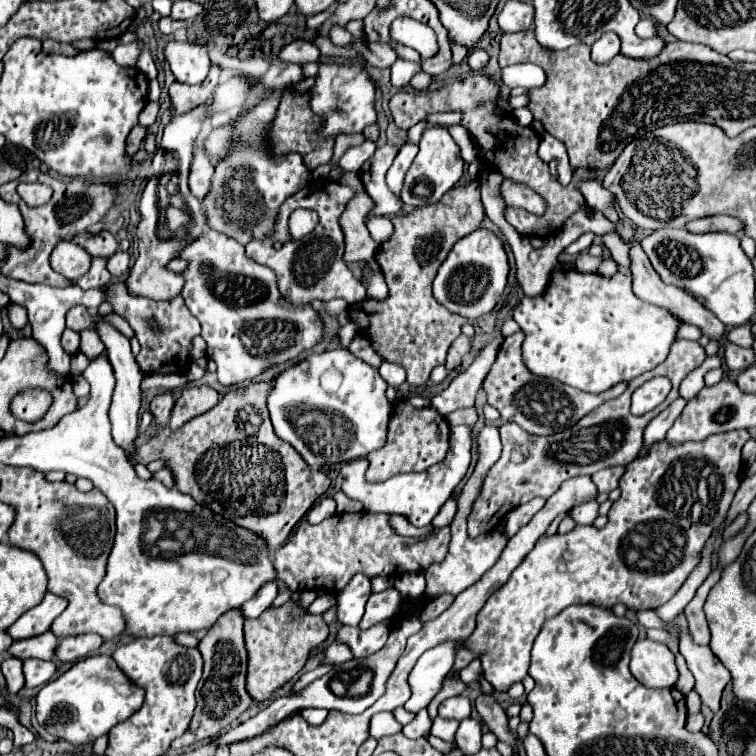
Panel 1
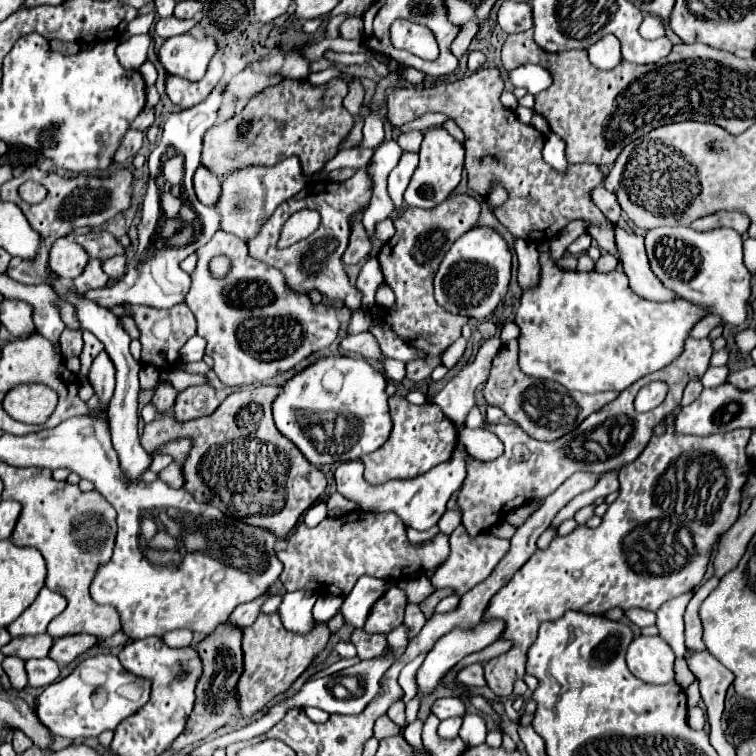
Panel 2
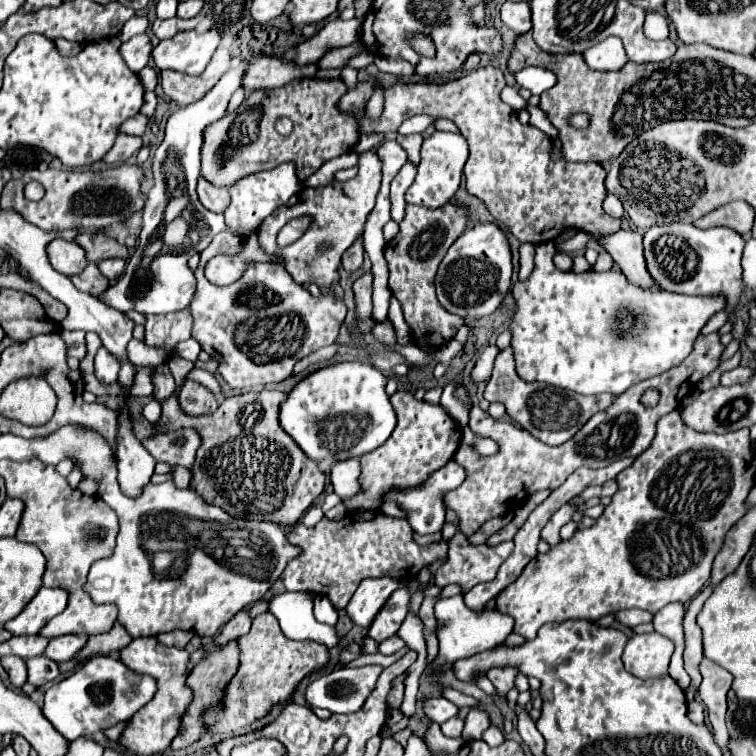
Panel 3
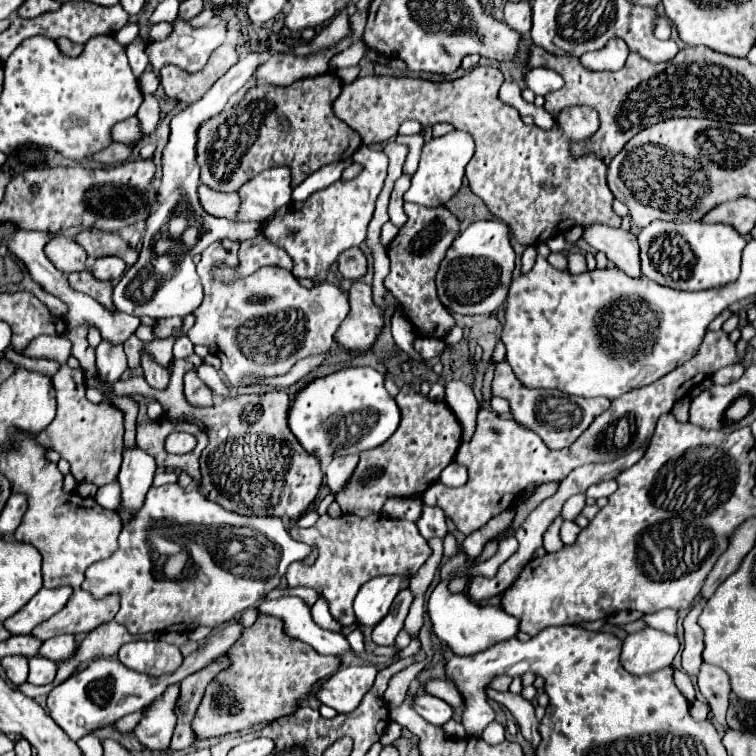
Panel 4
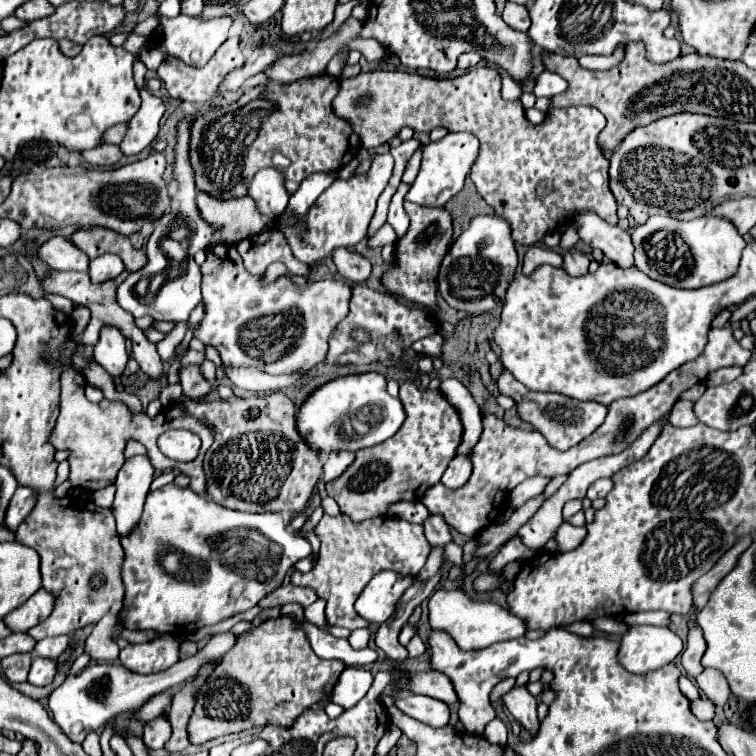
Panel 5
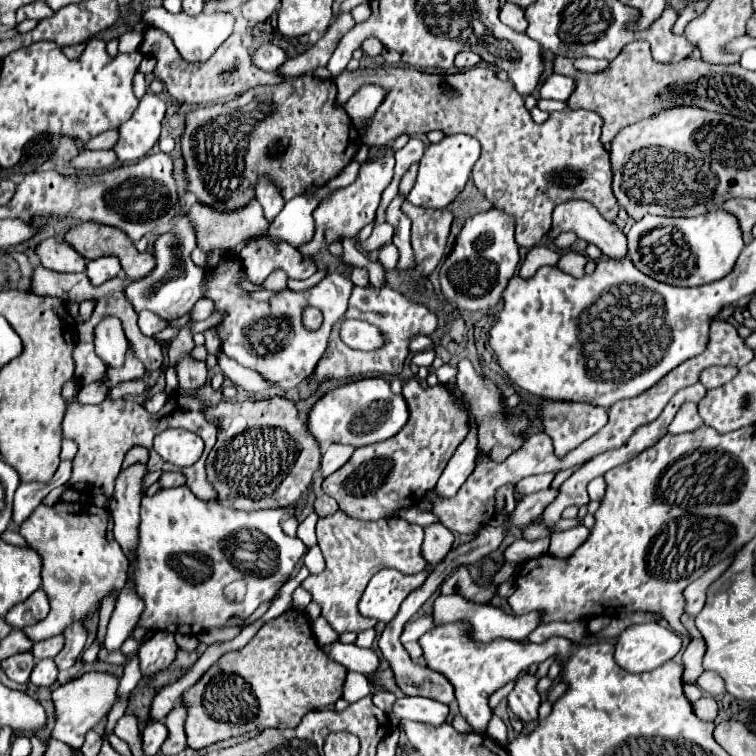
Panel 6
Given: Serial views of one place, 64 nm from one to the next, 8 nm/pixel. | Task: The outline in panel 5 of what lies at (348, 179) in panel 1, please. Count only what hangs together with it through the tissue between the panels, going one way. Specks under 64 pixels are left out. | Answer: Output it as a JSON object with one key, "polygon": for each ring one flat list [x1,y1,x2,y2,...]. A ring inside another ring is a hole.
{"polygon":[[336,248,336,252,332,256,334,256,334,264,336,264,340,276,344,276,350,282,358,282,358,284,368,280,372,266,364,256,348,252,346,248]]}

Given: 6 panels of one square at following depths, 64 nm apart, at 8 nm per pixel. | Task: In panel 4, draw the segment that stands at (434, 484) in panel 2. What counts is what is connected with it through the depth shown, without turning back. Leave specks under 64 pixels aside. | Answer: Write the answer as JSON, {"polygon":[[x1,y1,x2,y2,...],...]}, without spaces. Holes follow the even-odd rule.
{"polygon":[[348,454,348,456,334,456,332,462,326,468,326,484,332,492,338,492,346,480,352,476,354,468,356,468,356,454],[451,462,448,468,444,468,444,472,440,476,440,482,446,484,446,486,452,486,452,488,462,486,467,480,467,469,464,466,460,466,460,464,456,464,456,462],[424,506,422,518,416,522,416,526,420,528,420,534,426,538,444,538,448,534,446,518,444,512,440,512,440,508]]}

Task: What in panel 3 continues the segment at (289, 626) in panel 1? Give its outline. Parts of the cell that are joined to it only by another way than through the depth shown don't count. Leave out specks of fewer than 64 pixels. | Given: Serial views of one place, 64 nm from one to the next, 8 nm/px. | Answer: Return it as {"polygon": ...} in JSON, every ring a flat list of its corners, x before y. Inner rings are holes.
{"polygon":[[264,612,254,618,250,632,240,636,238,648,240,666,236,670,236,676,232,676,228,688,224,690,222,704,208,708,204,714,204,728,212,734,230,734,244,726,250,726,258,718,268,716,276,704,286,702,294,694,294,690,306,676,324,670,330,662,330,654,324,646,308,640,288,640,280,632,280,624,270,612]]}

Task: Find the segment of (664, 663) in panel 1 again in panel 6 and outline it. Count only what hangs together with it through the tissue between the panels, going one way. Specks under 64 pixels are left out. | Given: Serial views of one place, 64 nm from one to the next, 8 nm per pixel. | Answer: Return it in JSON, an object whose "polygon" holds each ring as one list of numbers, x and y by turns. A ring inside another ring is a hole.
{"polygon":[[658,622,628,626,616,640,616,662,628,672,648,672,672,660,680,650,680,636]]}

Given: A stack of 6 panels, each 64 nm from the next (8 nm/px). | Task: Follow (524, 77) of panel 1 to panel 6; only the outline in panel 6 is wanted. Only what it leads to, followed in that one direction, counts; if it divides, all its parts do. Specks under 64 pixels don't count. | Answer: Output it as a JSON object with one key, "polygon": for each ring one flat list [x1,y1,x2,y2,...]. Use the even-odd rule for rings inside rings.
{"polygon":[[552,74,542,86,540,86,540,94,546,100,562,100,566,102,568,96,572,96,574,92,574,80,570,76,562,76,562,74]]}

